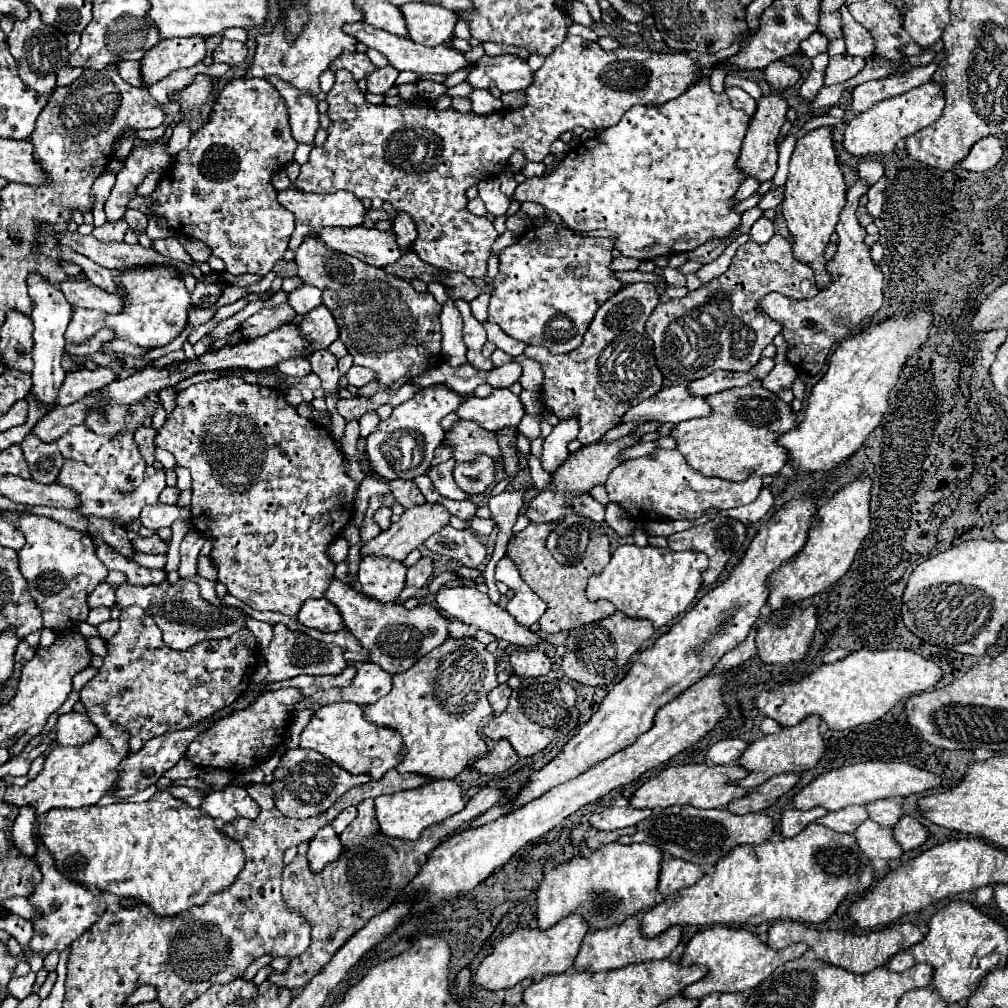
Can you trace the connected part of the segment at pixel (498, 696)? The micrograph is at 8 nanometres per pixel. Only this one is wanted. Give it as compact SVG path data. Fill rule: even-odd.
M500 684L488 694L488 700L490 700L492 708L494 708L494 716L500 716L506 710L510 694L512 694L512 688L508 684Z

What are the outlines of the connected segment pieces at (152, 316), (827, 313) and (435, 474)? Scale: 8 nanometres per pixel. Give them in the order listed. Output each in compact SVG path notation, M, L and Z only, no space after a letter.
M142 266L142 268L114 272L114 274L122 278L122 284L128 292L128 300L124 302L124 312L118 316L110 316L100 310L74 308L66 336L72 342L82 342L84 338L92 336L96 330L108 326L116 332L118 340L126 340L136 346L158 348L170 344L184 330L188 322L189 310L192 308L191 304L196 304L192 300L192 293L184 286L182 274L172 266Z
M858 178L848 190L848 202L840 214L840 222L836 226L836 234L840 238L838 252L834 260L828 262L828 270L834 274L834 282L820 290L812 300L790 300L782 294L768 294L760 300L760 308L770 316L776 318L784 326L782 334L788 342L788 360L798 366L800 372L818 374L824 364L830 348L840 344L844 338L854 334L860 326L872 320L872 316L882 306L882 272L874 266L870 258L870 248L864 244L866 230L858 224L856 210L860 198L868 192L870 184Z
M448 460L448 462L444 462L444 464L438 464L436 468L432 468L430 472L428 472L428 476L430 476L430 480L434 482L434 486L436 486L436 490L442 494L442 496L446 496L446 498L452 498L452 500L464 500L464 498L468 498L468 494L464 494L458 486L456 486L456 482L454 482L454 478L452 478L452 468L454 468L454 460Z

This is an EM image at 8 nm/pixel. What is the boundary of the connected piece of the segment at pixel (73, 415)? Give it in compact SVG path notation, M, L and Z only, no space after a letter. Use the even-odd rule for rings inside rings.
M96 394L72 404L72 406L56 406L46 414L42 420L36 422L32 432L42 440L42 442L56 442L60 436L64 436L72 426L84 424L86 410L96 404Z

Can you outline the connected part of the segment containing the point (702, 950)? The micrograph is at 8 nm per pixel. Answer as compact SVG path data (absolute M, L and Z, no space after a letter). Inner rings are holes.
M716 924L704 932L698 932L686 946L686 952L680 962L682 964L706 964L710 972L696 984L688 986L682 994L684 998L700 1000L714 992L750 992L760 982L764 982L778 966L804 956L806 950L808 950L806 944L792 944L782 950L772 950L764 942L760 942L756 934L744 928L728 928L728 926Z

